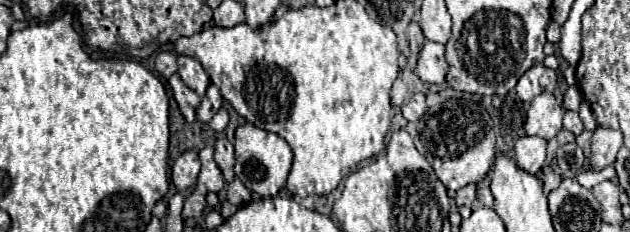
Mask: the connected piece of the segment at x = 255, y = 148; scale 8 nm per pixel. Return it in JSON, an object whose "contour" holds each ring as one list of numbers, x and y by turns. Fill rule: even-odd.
{"contour":[[251,123,237,127,235,131,235,177,257,197,277,197,279,189,285,187,293,153,285,139,259,129]]}

